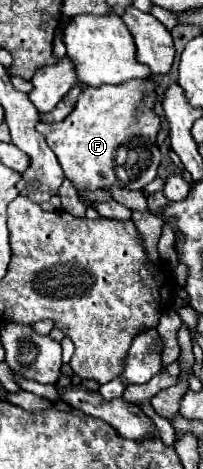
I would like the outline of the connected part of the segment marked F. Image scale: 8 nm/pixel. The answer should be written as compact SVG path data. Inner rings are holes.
M152 78L128 80L118 86L82 86L78 104L62 122L40 122L36 128L46 136L48 146L56 154L66 178L72 180L76 190L96 190L108 184L118 184L130 190L142 190L148 182L156 178L156 170L160 164L160 148L156 144L156 136L164 118L154 112L154 104L156 84ZM140 104L144 104L144 108L138 118L134 114L138 112Z

